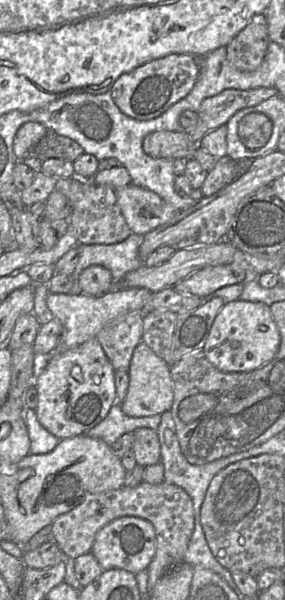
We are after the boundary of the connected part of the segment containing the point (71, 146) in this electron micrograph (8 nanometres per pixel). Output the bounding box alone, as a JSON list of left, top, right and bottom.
[32,131,84,162]

